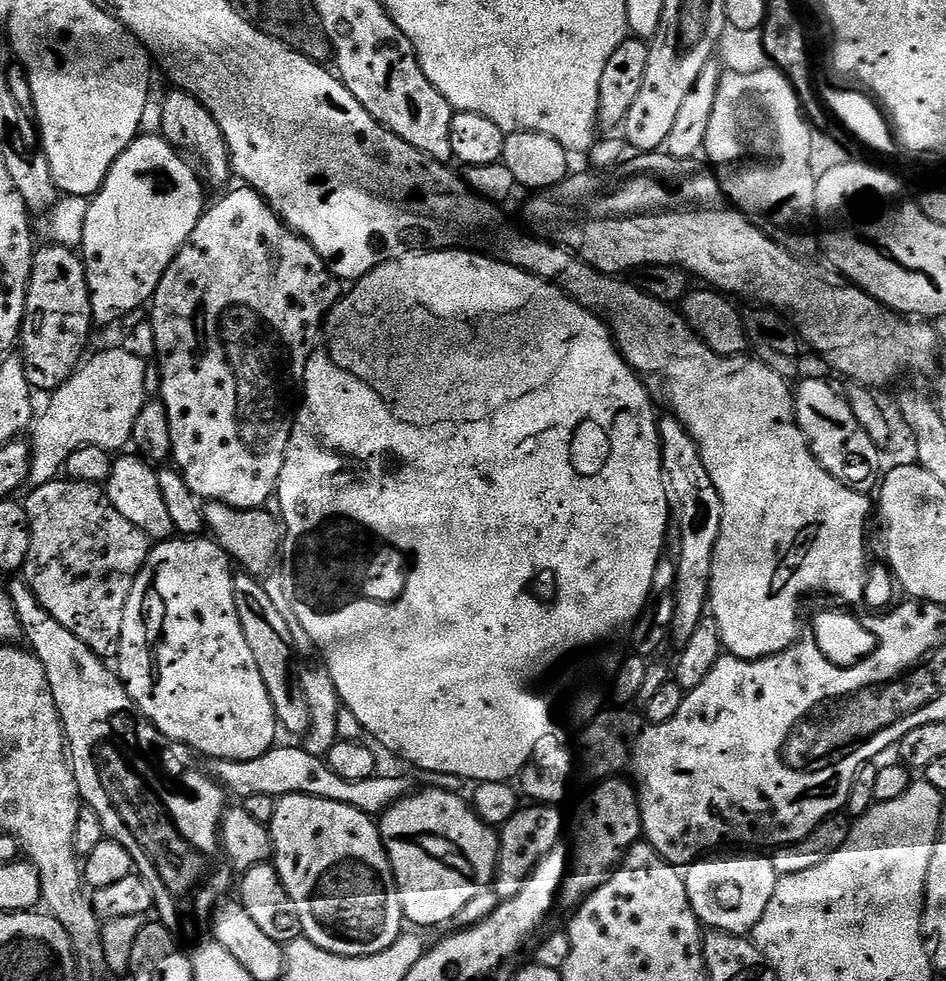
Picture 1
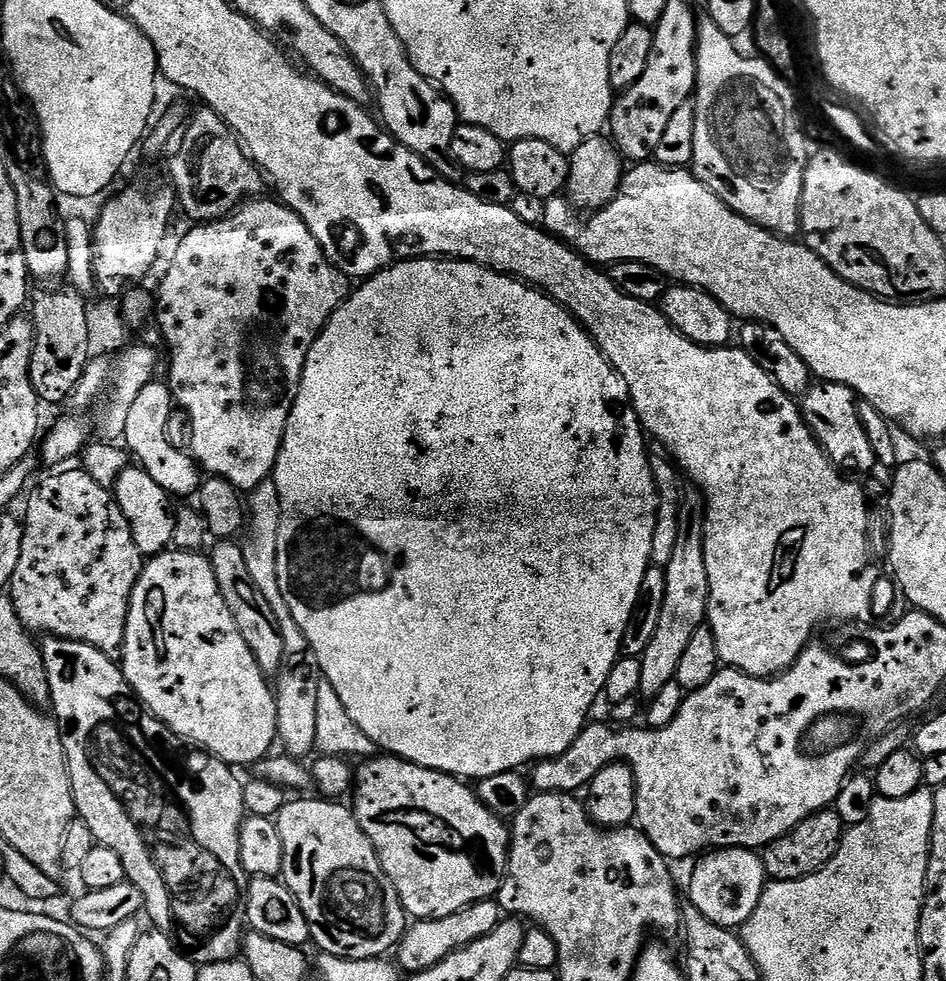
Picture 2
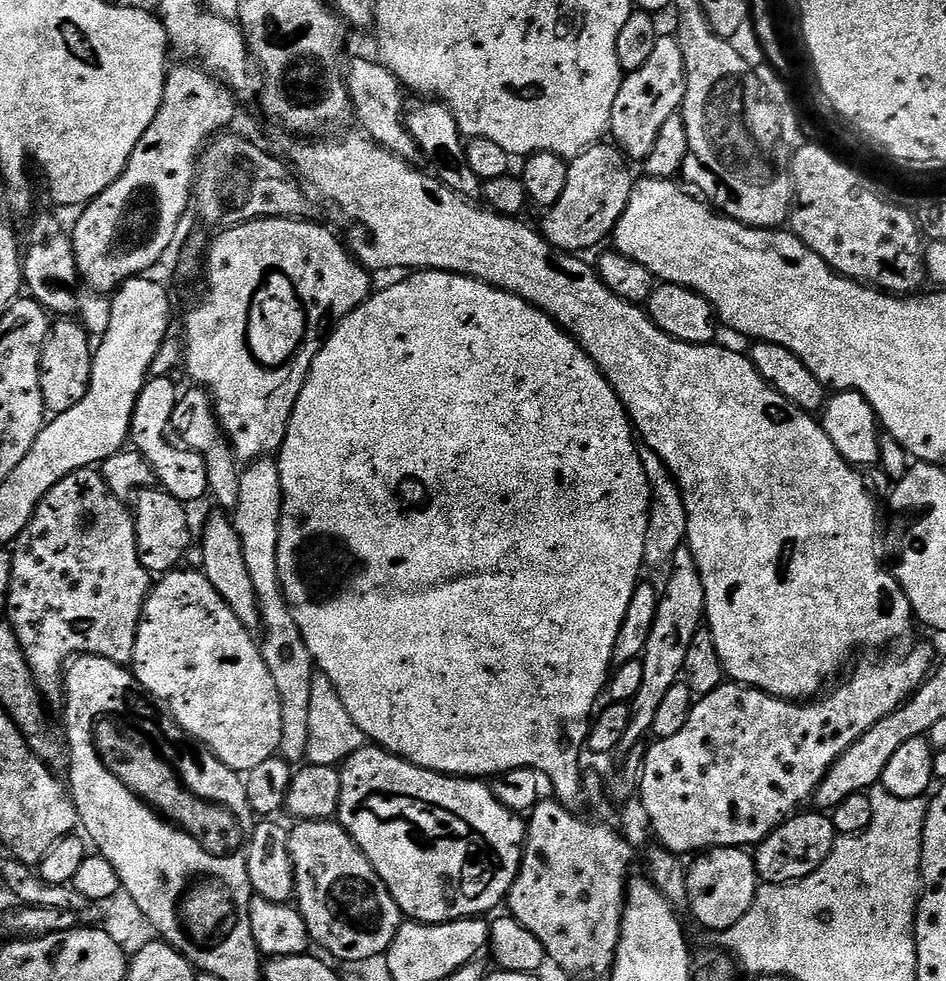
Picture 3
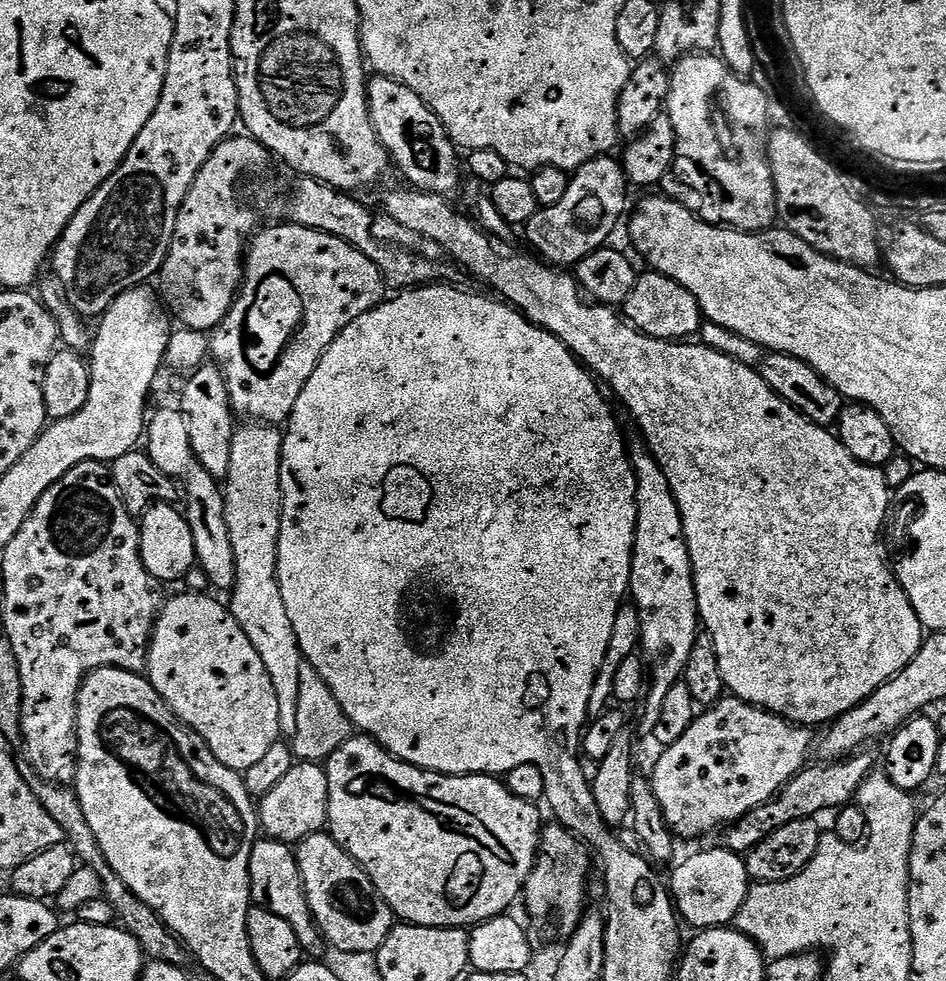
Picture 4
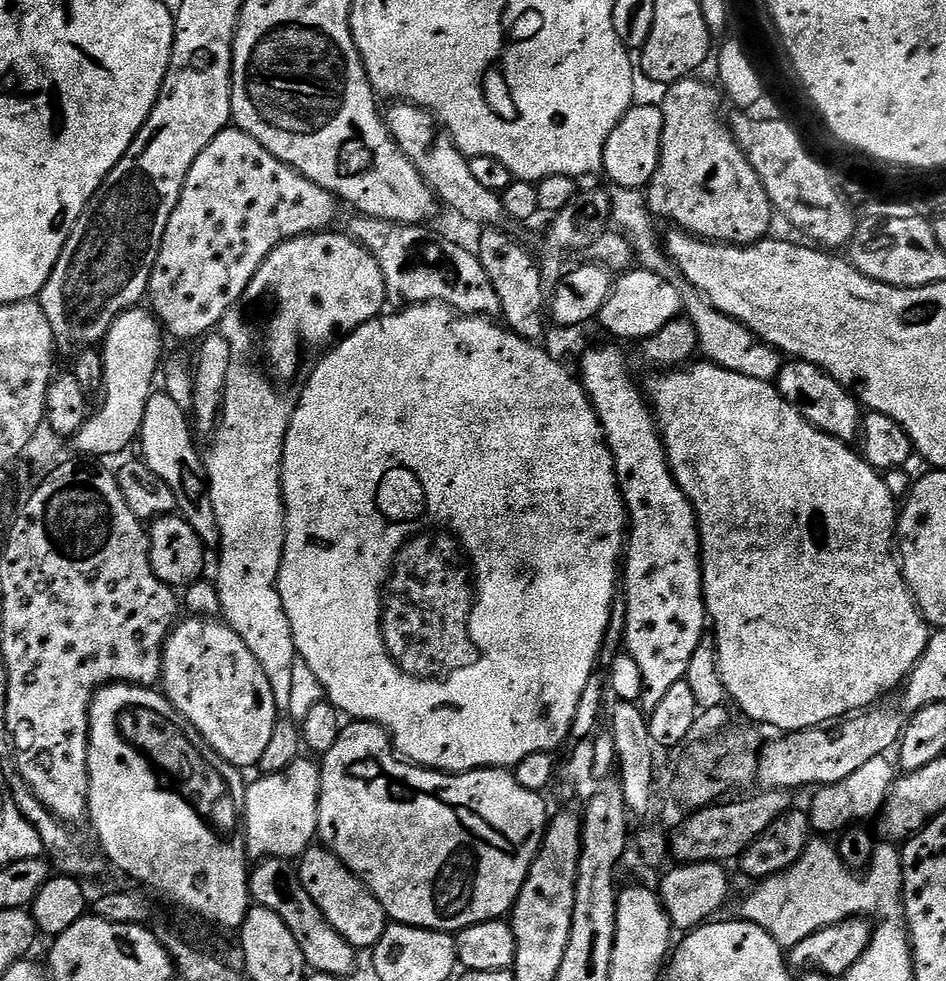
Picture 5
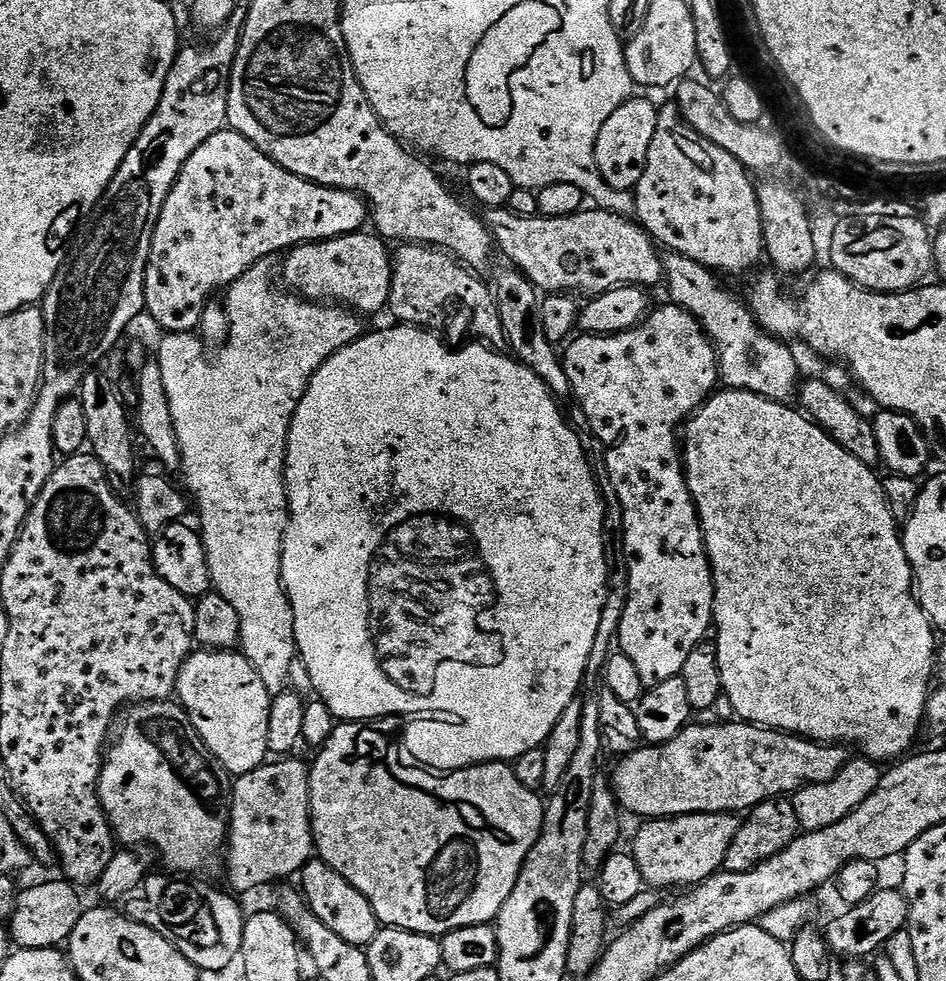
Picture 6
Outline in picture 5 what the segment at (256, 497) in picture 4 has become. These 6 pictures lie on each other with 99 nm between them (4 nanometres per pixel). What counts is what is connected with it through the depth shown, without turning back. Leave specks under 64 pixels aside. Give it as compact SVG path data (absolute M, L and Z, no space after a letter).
M233 363L224 391L222 415L211 437L212 449L206 452L203 461L220 531L220 565L216 568L214 583L220 595L222 620L234 630L234 634L238 634L238 638L242 638L242 642L246 642L250 654L254 654L254 658L262 666L262 674L266 674L266 679L270 681L270 690L274 690L277 709L286 710L290 706L293 680L291 667L297 655L294 634L290 630L290 618L286 618L278 587L280 563L284 557L286 519L284 491L280 489L280 459L284 453L284 439L292 421L294 404L276 389L279 387L265 373L264 376L252 364Z

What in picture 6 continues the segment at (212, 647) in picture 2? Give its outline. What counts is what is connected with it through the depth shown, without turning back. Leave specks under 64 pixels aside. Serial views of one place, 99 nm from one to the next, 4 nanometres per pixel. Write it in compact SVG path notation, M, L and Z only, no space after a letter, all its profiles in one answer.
M193 651L182 666L175 695L210 754L233 777L244 776L269 759L267 731L273 697L258 678L258 670L239 651Z

